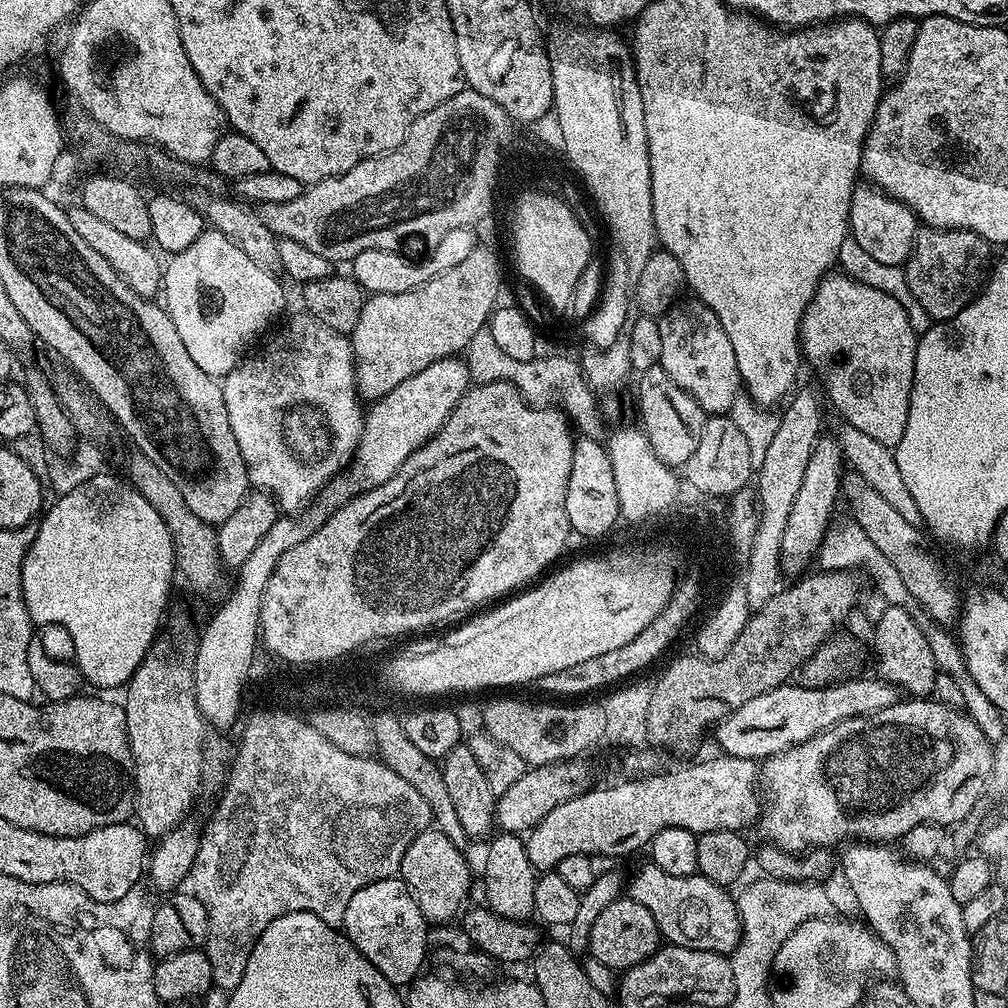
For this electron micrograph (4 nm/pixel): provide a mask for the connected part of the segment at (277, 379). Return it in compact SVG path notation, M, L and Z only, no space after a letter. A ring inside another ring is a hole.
M297 311L297 316L292 316L280 328L280 333L265 346L261 352L253 351L251 355L240 361L230 374L223 377L220 389L222 402L226 402L226 418L230 418L230 430L234 430L234 439L238 442L238 450L242 452L242 462L246 464L248 482L253 489L267 492L272 497L277 509L284 514L299 514L305 511L309 502L315 501L328 481L340 475L352 463L356 455L356 443L364 429L365 409L362 407L360 394L356 390L356 359L352 353L352 342L347 335L330 330L318 322L318 318L309 316L307 312Z

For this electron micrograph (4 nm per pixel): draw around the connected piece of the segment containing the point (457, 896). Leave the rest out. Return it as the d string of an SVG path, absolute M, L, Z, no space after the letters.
M435 826L419 832L410 842L406 854L402 854L399 879L411 890L414 902L418 902L418 910L422 910L429 925L444 924L456 915L457 919L465 911L469 903L468 891L472 888L472 872L468 869L466 856Z

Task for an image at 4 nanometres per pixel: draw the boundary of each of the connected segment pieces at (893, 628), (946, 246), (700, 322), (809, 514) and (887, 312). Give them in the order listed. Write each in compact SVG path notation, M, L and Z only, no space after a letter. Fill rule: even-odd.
M888 606L883 610L885 612L877 618L876 629L872 632L872 652L876 655L875 671L879 679L890 682L909 697L931 697L938 669L921 621L916 621L904 606Z
M921 227L908 262L903 265L906 286L910 286L910 294L918 298L922 310L926 310L933 321L949 320L975 300L983 289L994 260L992 252L993 245L964 228Z
M684 298L672 305L663 316L659 317L662 330L662 354L658 367L666 370L677 389L681 388L704 414L722 416L732 411L734 398L741 395L742 385L738 374L738 358L734 358L734 346L730 346L730 338L726 338L726 330L722 330L722 322L710 306L695 298Z
M824 434L817 440L814 450L810 450L810 458L806 462L806 474L802 478L802 486L794 498L794 506L790 506L790 518L786 518L786 534L782 534L782 550L780 559L785 573L805 571L804 563L819 553L820 545L830 527L828 519L836 508L836 499L841 499L840 477L845 467L842 446L835 435Z
M829 274L821 280L800 323L800 351L807 367L809 364L820 375L819 383L827 403L829 400L836 407L843 423L862 430L891 449L906 434L917 339L918 334L910 326L910 318L906 318L906 310L902 310L898 298L890 298L890 294L882 294L882 290L874 290L874 286L866 286L843 274Z

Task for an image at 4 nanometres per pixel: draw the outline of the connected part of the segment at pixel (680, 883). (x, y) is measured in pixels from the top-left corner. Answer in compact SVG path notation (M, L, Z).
M645 862L627 881L626 892L638 906L650 910L658 922L661 937L667 943L686 946L690 950L710 950L728 956L740 941L740 911L725 885L710 882L702 875L666 874L657 864Z

